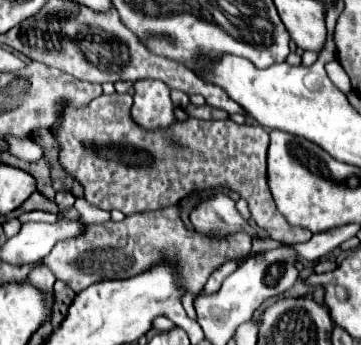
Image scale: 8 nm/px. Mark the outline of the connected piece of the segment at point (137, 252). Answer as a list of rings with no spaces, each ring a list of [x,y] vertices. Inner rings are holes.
[[[179,205],[165,207],[161,211],[135,213],[119,223],[111,219],[101,225],[87,223],[85,229],[87,231],[83,235],[61,239],[53,247],[53,251],[41,261],[55,273],[57,279],[65,281],[71,289],[75,289],[75,293],[83,291],[85,287],[97,281],[127,279],[141,271],[147,271],[165,253],[179,261],[181,277],[187,285],[187,291],[199,293],[205,287],[209,275],[219,265],[231,259],[241,259],[251,249],[251,237],[243,231],[227,235],[223,241],[215,241],[209,235],[203,235],[195,229],[189,231],[179,219]]]

